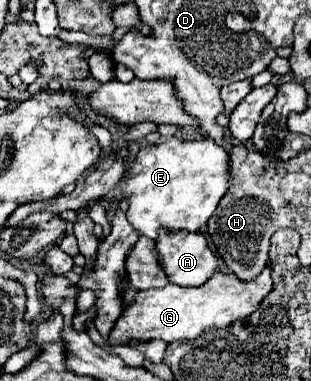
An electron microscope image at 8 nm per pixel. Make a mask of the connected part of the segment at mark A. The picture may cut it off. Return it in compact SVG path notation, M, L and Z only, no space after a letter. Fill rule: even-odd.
M161 229L155 247L157 247L157 251L163 257L163 267L167 271L169 281L175 283L175 285L179 285L179 287L199 287L213 273L219 271L217 257L209 249L207 239L201 233L167 233L165 229Z

